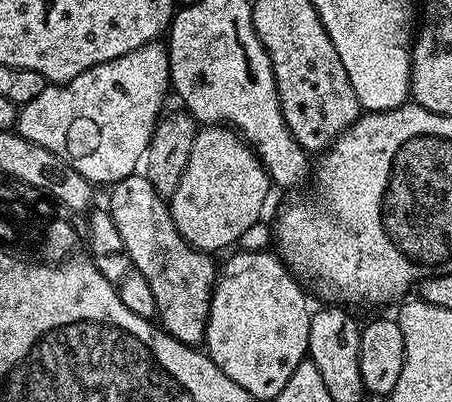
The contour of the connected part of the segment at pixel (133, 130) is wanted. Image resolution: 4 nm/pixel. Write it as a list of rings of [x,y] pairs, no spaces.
[[[152,42],[141,46],[137,50],[133,50],[129,54],[121,54],[121,58],[113,58],[104,64],[93,66],[89,70],[85,70],[81,74],[77,74],[77,78],[73,78],[67,84],[48,83],[45,90],[41,90],[41,94],[37,94],[37,98],[33,98],[33,102],[22,105],[17,112],[17,132],[29,142],[33,142],[37,146],[45,146],[45,150],[49,150],[53,154],[57,154],[69,166],[73,166],[73,170],[77,170],[77,174],[81,174],[92,186],[110,186],[123,180],[127,176],[132,175],[136,171],[135,168],[140,167],[141,161],[146,157],[147,147],[151,141],[151,135],[155,129],[157,121],[160,119],[161,111],[159,107],[163,104],[163,95],[169,92],[171,88],[171,71],[169,70],[169,58],[167,57],[166,47],[162,43]]]

